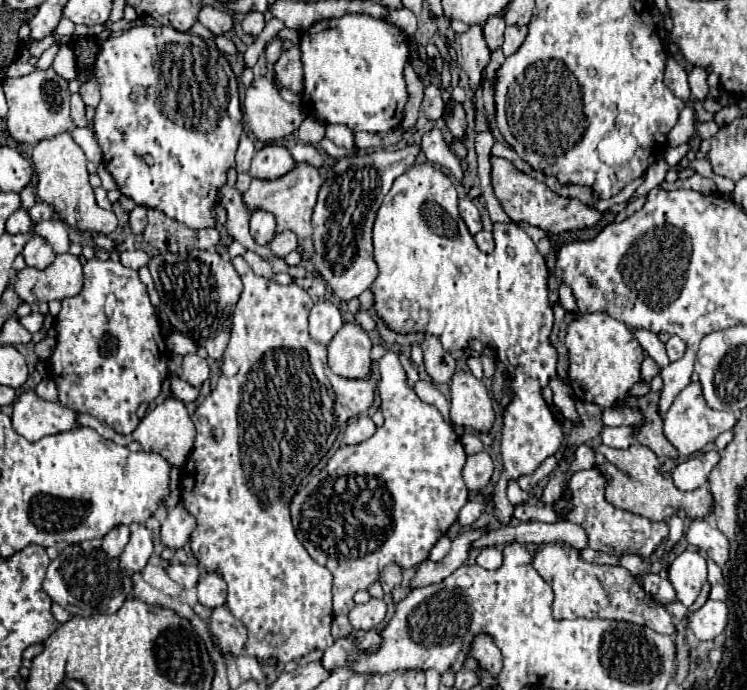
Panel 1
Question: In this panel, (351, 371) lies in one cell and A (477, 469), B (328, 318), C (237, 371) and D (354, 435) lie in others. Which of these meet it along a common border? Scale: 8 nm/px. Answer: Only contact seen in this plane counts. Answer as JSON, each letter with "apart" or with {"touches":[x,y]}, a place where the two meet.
{"A":"apart","B":{"touches":[335,334]},"C":{"touches":[338,374]},"D":"apart"}

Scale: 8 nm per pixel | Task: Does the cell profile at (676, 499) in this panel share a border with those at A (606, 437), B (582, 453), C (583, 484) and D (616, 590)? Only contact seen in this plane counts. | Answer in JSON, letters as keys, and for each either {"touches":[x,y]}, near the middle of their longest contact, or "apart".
{"A":{"touches":[616,448]},"B":{"touches":[594,455]},"C":{"touches":[623,508]},"D":"apart"}

